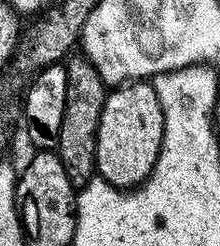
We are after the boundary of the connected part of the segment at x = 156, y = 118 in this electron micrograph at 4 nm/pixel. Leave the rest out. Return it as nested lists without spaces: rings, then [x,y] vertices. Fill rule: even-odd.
[[[127,82],[115,87],[107,95],[100,114],[94,159],[97,175],[102,178],[119,176],[122,180],[128,179],[129,176],[149,176],[154,169],[154,163],[158,161],[163,134],[164,114],[160,98],[156,98],[153,83]]]

